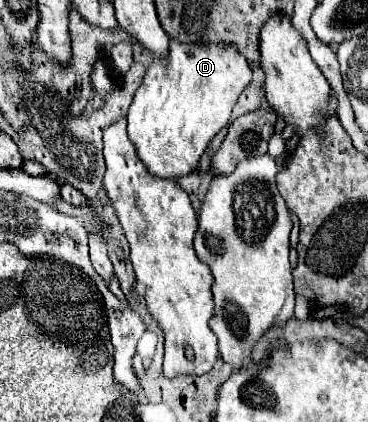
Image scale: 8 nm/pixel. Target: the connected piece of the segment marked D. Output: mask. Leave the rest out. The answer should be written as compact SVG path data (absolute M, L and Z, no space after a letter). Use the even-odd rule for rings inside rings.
M172 39L168 57L164 61L154 61L148 67L146 77L128 109L128 139L136 147L136 153L146 165L148 173L160 179L180 179L196 171L202 153L206 151L214 135L228 125L230 111L238 95L250 81L252 71L248 67L248 61L234 47L226 49L222 45L184 45Z

